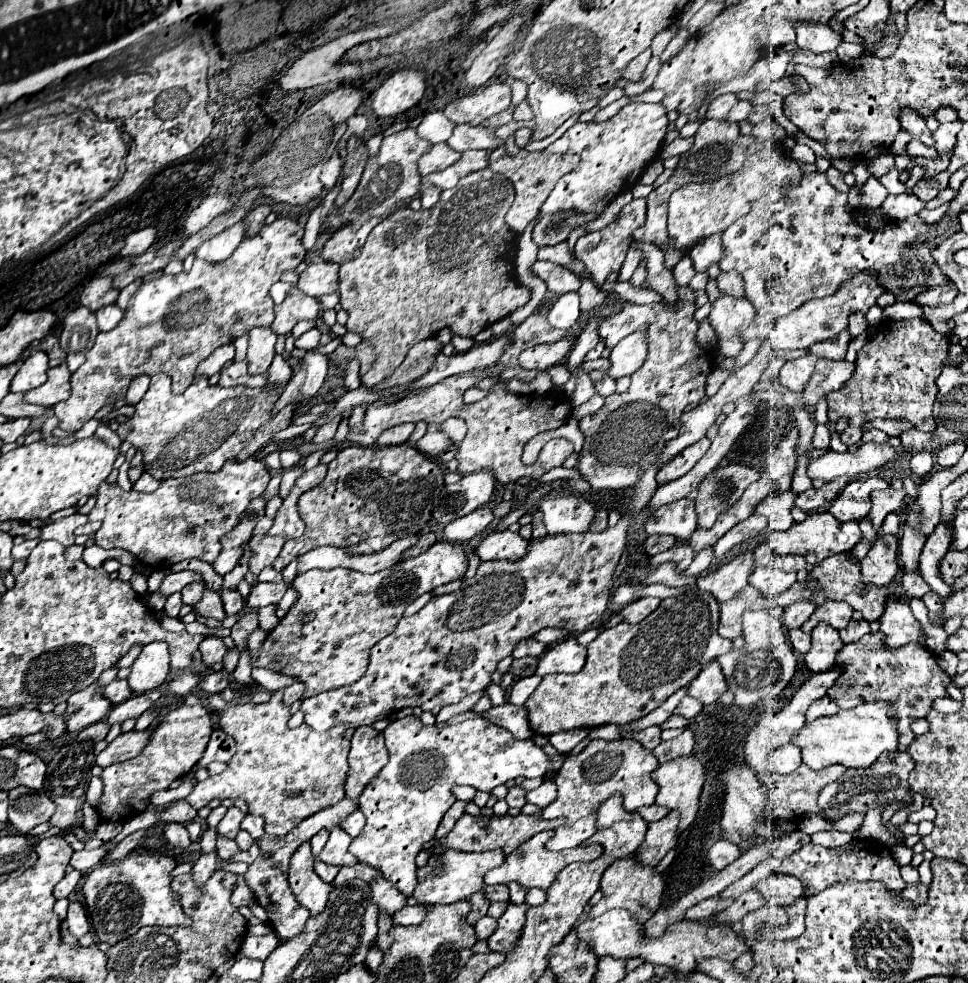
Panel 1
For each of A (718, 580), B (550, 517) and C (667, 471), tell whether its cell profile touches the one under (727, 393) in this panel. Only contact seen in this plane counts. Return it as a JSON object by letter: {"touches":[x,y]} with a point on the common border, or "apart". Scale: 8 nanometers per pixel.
{"A":"apart","B":{"touches":[568,533]},"C":{"touches":[674,457]}}

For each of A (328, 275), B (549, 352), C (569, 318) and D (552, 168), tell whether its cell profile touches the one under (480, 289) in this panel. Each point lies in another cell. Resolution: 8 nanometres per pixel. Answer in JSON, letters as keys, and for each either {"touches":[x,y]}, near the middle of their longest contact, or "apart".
{"A":{"touches":[339,278]},"B":"apart","C":"apart","D":{"touches":[511,205]}}

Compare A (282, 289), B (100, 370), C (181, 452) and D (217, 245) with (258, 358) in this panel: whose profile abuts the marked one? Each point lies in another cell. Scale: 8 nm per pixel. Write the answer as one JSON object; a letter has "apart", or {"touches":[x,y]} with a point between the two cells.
{"A":"apart","B":{"touches":[257,326]},"C":{"touches":[271,363]},"D":"apart"}

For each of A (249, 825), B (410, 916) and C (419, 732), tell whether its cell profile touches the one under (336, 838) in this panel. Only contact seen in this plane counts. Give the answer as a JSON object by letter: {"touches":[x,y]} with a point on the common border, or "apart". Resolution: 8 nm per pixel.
{"A":"apart","B":"apart","C":{"touches":[351,852]}}

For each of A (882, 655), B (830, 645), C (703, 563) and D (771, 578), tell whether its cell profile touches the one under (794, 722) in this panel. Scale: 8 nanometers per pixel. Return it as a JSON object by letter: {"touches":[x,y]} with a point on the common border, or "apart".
{"A":{"touches":[838,676]},"B":{"touches":[824,671]},"C":"apart","D":"apart"}

